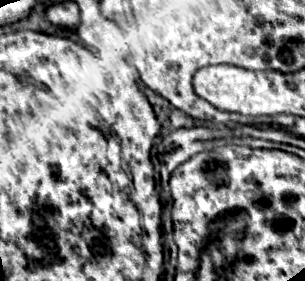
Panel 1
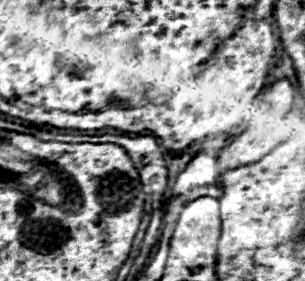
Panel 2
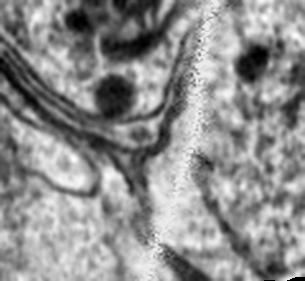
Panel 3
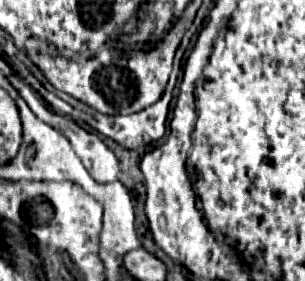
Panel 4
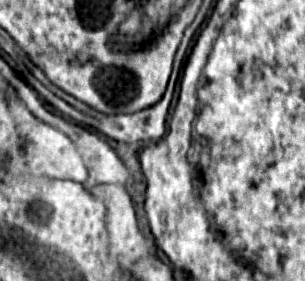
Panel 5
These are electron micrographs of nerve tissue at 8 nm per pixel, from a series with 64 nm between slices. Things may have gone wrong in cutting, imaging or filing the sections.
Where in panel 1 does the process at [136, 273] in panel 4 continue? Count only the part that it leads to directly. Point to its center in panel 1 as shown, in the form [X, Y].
[66, 14]

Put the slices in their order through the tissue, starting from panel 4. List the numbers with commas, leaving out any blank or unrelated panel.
4, 5, 2, 3, 1

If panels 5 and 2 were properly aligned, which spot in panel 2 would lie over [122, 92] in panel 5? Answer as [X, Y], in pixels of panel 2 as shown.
[121, 184]

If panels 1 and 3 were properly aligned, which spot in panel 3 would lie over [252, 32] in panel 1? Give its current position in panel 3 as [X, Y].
[21, 206]

